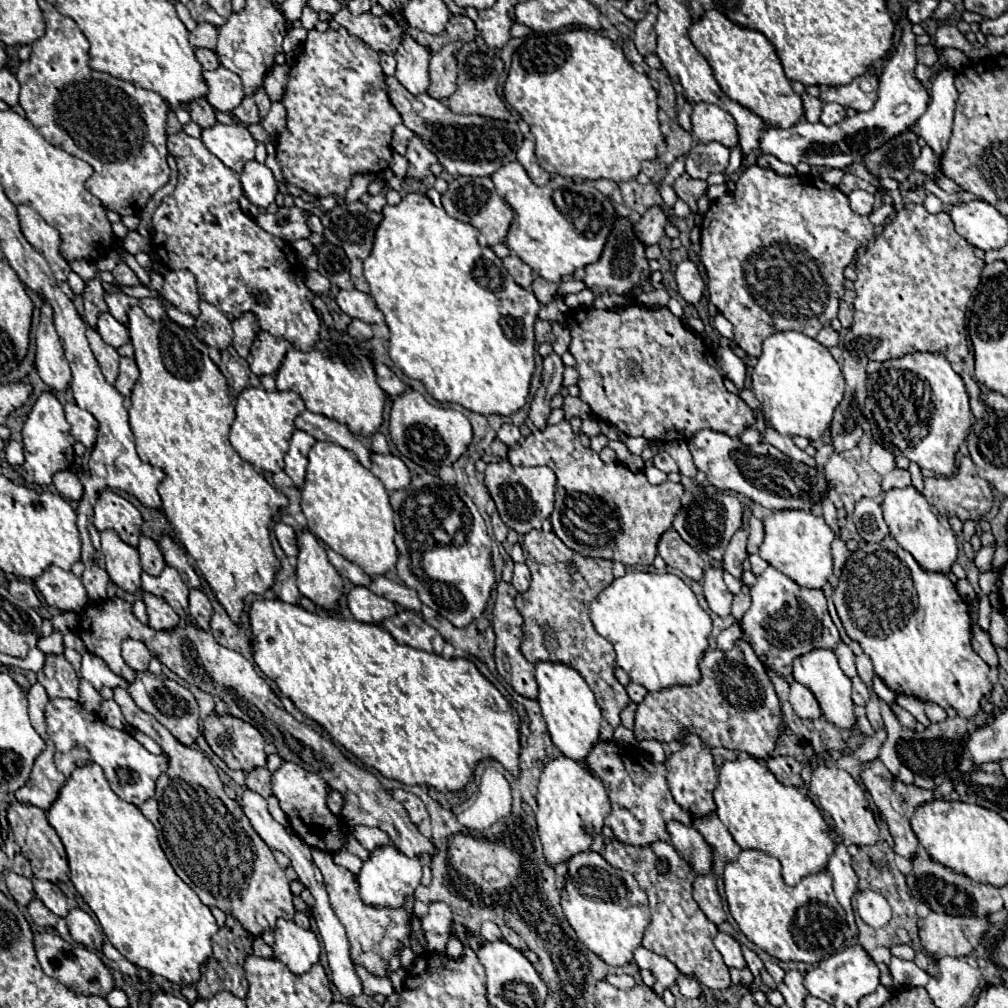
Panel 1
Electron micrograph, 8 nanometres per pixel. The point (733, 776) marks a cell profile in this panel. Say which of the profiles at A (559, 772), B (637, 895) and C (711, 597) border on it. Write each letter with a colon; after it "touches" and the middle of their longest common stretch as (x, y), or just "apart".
A: apart
B: apart
C: apart

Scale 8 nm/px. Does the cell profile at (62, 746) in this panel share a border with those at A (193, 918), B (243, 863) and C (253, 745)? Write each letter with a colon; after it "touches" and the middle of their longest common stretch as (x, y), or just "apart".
A: touches (107, 781)
B: touches (156, 781)
C: apart

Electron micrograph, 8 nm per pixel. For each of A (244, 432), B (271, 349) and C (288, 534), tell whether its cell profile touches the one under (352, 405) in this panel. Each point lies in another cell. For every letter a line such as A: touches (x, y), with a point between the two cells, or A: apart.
A: touches (295, 393)
B: touches (283, 359)
C: apart

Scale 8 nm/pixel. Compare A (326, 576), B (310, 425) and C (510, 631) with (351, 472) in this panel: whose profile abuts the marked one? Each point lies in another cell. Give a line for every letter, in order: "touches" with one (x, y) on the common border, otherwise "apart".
A: touches (316, 536)
B: touches (345, 449)
C: apart

